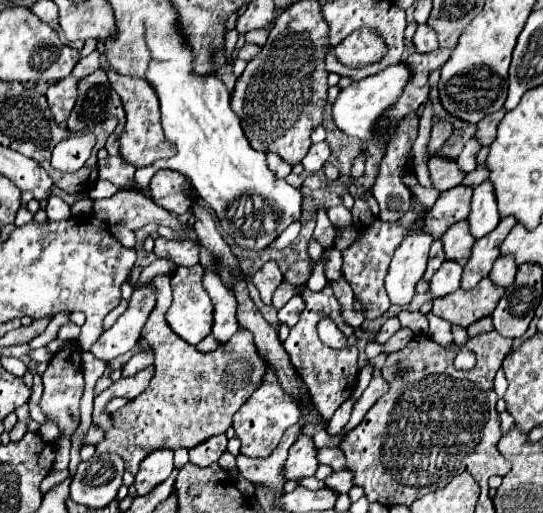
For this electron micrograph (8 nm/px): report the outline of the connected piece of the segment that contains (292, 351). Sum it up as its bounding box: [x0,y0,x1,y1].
[282,282,358,418]

